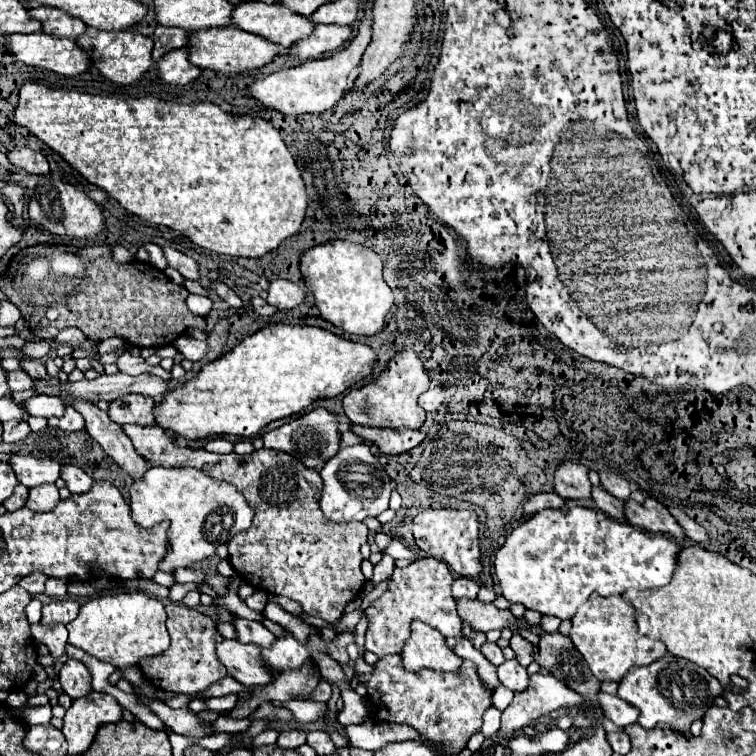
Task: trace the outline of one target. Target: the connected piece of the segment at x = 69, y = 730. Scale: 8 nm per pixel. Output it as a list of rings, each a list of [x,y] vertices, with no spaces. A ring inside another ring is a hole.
[[[92,691],[88,693],[88,697],[76,699],[66,711],[62,729],[68,741],[68,755],[82,755],[94,741],[94,735],[100,725],[116,723],[120,719],[122,707],[108,693]]]

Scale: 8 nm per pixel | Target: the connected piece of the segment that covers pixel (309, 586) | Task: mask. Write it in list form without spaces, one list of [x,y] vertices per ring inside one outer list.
[[[122,425],[136,453],[150,465],[194,467],[218,481],[228,481],[256,509],[252,527],[228,541],[230,563],[238,577],[254,589],[288,597],[302,605],[308,615],[334,623],[342,617],[348,601],[360,597],[366,583],[360,563],[360,545],[366,543],[368,527],[364,523],[328,521],[318,505],[322,479],[316,469],[304,467],[292,455],[272,449],[260,449],[252,455],[216,455],[206,449],[176,447],[174,439],[158,427]]]

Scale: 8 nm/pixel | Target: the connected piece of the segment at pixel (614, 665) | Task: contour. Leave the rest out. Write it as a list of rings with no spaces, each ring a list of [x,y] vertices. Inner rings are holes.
[[[592,595],[572,617],[570,637],[576,649],[586,659],[590,671],[598,681],[620,681],[626,671],[634,665],[650,665],[652,661],[664,657],[666,653],[650,653],[644,641],[638,641],[640,635],[634,625],[634,607],[618,597],[600,597]]]

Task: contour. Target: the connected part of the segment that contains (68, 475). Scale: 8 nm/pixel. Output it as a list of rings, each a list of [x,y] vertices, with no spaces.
[[[74,465],[62,467],[62,479],[66,481],[70,493],[88,493],[88,489],[92,489],[92,483],[94,483],[92,477],[88,477],[80,467],[74,467]]]

